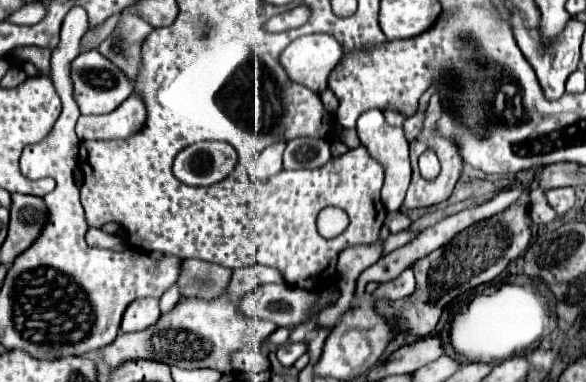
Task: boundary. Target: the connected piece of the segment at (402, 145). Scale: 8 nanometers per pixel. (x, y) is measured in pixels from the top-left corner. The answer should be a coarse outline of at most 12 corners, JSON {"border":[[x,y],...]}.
{"border":[[380,109],[362,113],[356,131],[384,169],[382,201],[400,209],[410,185],[408,141]]}

